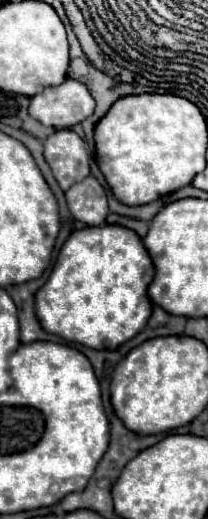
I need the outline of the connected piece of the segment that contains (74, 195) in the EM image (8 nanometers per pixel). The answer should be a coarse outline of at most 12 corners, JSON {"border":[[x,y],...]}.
{"border":[[90,175],[66,191],[74,219],[102,225],[108,201]]}

